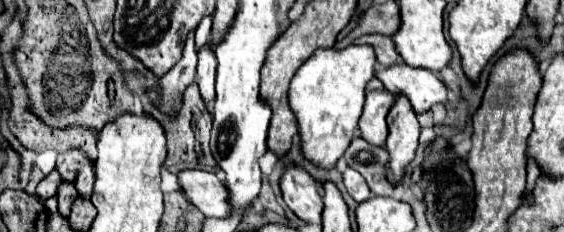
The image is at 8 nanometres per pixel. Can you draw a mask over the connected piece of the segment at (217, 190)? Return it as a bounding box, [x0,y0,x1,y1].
[177,170,229,216]

